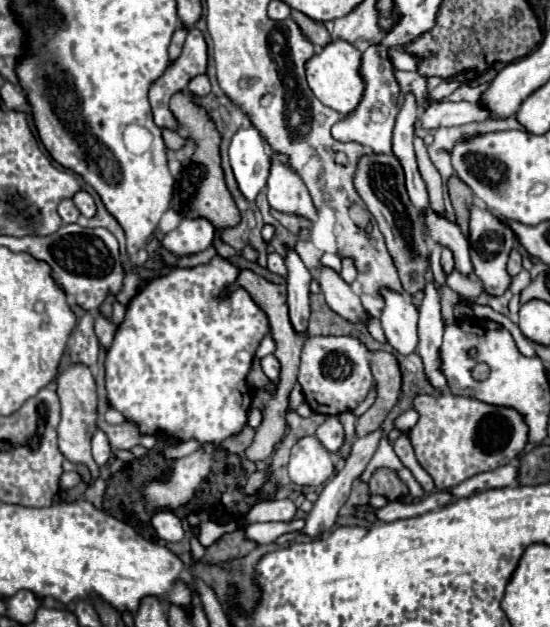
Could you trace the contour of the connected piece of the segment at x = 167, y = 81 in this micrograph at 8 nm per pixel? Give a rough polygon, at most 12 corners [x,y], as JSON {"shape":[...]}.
{"shape":[[189,30],[183,54],[149,90],[157,126],[177,130],[171,94],[207,70],[207,44]]}

